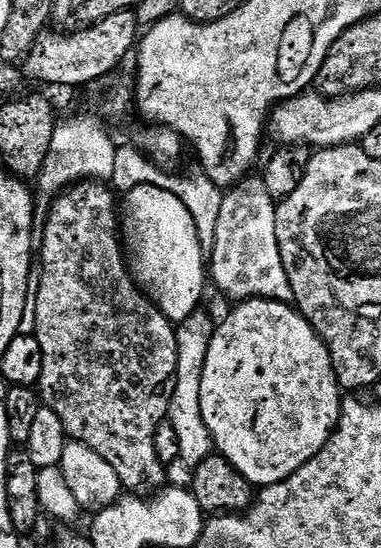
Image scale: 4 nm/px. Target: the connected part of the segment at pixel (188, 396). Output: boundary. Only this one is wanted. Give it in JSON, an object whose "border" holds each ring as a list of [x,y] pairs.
{"border":[[[199,308],[188,319],[181,321],[175,329],[177,334],[177,374],[174,376],[174,388],[169,402],[167,419],[179,435],[180,462],[193,468],[209,457],[214,450],[211,432],[203,420],[200,410],[200,383],[203,378],[204,362],[207,361],[208,346],[216,327],[215,321]]]}

